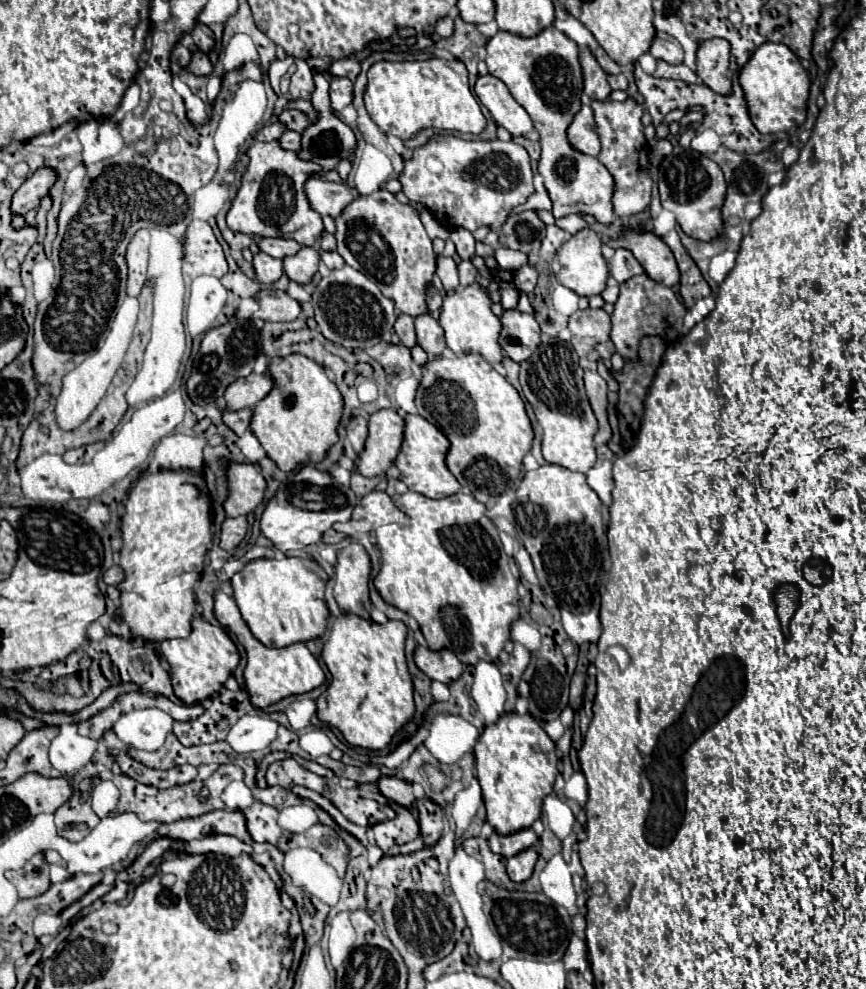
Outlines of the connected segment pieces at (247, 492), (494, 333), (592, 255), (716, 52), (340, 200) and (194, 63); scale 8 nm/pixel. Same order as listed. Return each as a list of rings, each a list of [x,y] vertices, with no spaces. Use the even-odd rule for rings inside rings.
[[[239,465],[229,467],[229,497],[225,501],[227,517],[239,517],[253,513],[255,507],[263,501],[267,483],[257,465]]]
[[[477,281],[467,287],[457,287],[455,291],[447,293],[447,297],[443,299],[439,323],[445,329],[447,347],[455,355],[473,351],[473,353],[483,355],[489,363],[501,363],[503,349],[499,345],[499,333],[503,327],[499,323],[499,317],[493,315],[493,311],[491,311],[491,299],[487,297],[487,293],[483,291],[483,287]]]
[[[583,229],[583,231],[575,233],[569,241],[565,241],[561,245],[557,257],[559,257],[559,265],[561,265],[557,281],[561,285],[565,285],[567,289],[571,289],[573,293],[583,295],[583,297],[601,295],[601,291],[607,285],[609,267],[607,267],[607,261],[603,259],[603,255],[601,255],[601,241],[599,241],[599,235],[595,231]]]
[[[725,39],[703,41],[697,49],[697,75],[719,95],[731,95],[729,71],[731,47]]]
[[[313,177],[311,181],[307,181],[305,191],[311,201],[311,207],[319,215],[329,215],[333,219],[339,217],[343,213],[343,209],[355,199],[355,195],[351,193],[351,189],[347,185],[319,179],[319,177]]]
[[[201,51],[193,53],[193,59],[191,59],[191,65],[189,65],[189,71],[195,73],[195,75],[209,75],[213,71],[213,63],[209,61],[209,57]]]

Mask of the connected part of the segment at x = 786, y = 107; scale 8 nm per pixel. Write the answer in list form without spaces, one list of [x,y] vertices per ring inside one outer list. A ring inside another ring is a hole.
[[[763,43],[741,71],[741,85],[749,103],[753,125],[761,133],[795,131],[807,117],[809,99],[809,75],[803,69],[799,57],[783,43]]]

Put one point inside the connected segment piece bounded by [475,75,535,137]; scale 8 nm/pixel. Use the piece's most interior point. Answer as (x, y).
(492, 93)

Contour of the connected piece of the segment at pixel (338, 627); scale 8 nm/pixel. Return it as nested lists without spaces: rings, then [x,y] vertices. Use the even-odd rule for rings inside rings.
[[[341,615],[333,621],[321,659],[331,673],[331,685],[317,699],[317,717],[339,729],[347,743],[369,751],[385,749],[393,735],[415,713],[413,681],[405,661],[407,627],[401,621],[377,625],[357,615]]]

